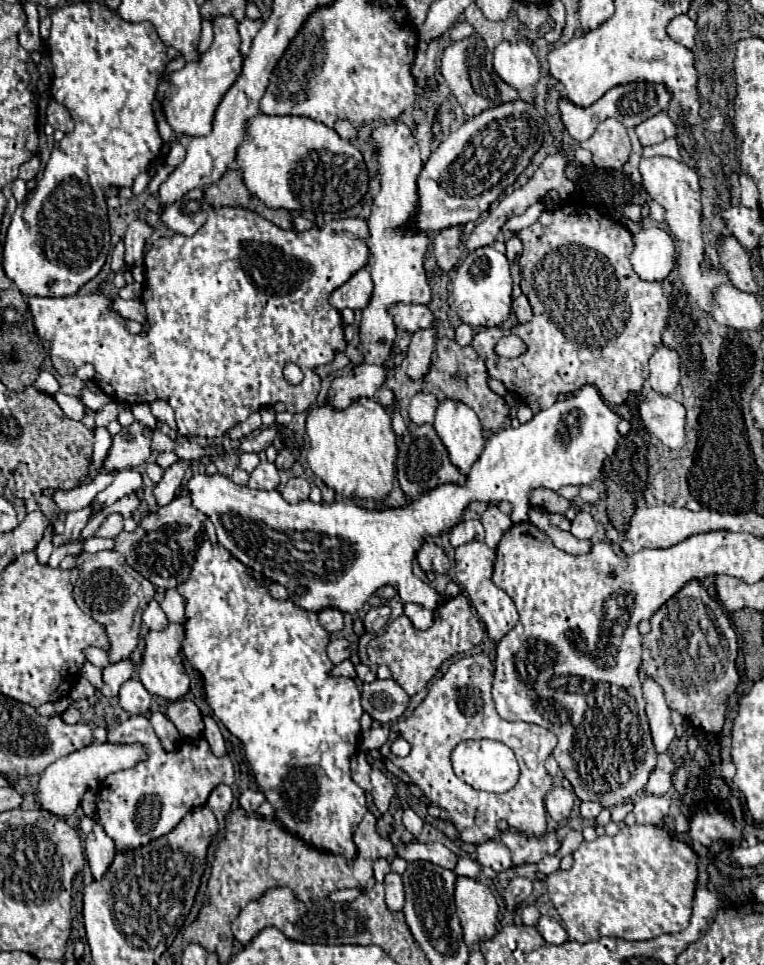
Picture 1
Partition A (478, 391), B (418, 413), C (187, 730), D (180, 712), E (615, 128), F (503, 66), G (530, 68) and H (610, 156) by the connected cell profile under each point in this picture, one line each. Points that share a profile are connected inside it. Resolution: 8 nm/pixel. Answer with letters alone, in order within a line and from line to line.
A
B
C D
E H
F G

